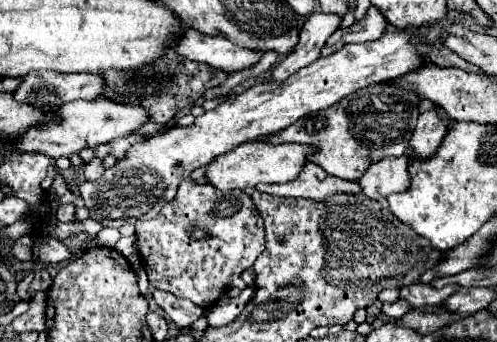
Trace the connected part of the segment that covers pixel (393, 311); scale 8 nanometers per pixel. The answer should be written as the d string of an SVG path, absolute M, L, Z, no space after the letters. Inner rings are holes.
M397 300L397 302L393 302L393 304L383 304L383 308L381 308L381 312L387 316L387 318L391 318L391 320L399 320L405 312L409 312L411 310L411 306L407 304L407 300Z

